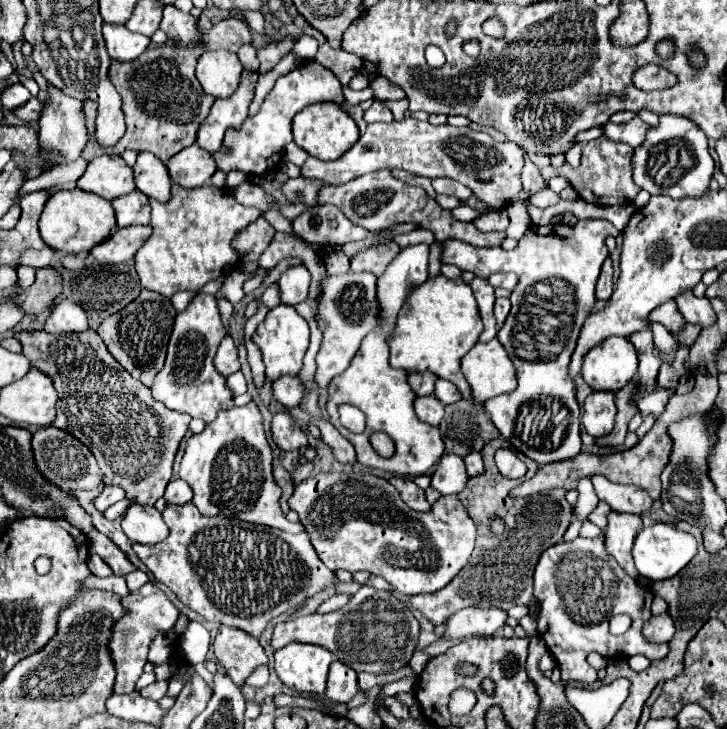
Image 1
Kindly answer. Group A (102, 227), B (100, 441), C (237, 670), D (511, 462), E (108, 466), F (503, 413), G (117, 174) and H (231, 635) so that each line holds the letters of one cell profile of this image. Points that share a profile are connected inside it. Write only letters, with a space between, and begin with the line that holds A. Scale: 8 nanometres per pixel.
A
B E
C H
D
F
G

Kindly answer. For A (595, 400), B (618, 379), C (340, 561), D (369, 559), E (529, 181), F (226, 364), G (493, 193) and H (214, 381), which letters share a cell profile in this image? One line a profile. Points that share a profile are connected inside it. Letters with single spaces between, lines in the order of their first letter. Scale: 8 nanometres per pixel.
A
B
C D
E
F
G
H

